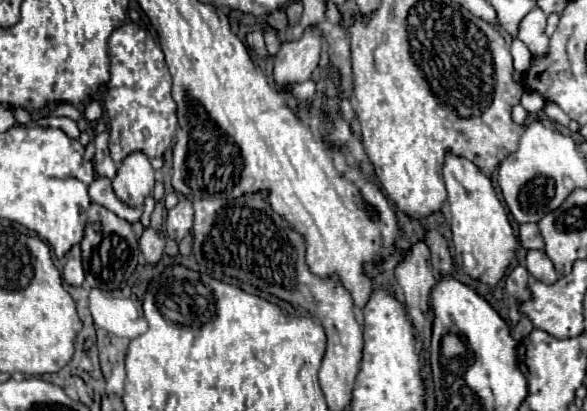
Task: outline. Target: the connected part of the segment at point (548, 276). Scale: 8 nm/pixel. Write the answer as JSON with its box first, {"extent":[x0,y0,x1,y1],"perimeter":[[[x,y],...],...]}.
{"extent":[526,250,558,284],"perimeter":[[[530,250],[528,252],[526,268],[536,280],[540,280],[544,284],[554,284],[558,280],[558,276],[554,272],[554,264],[546,256],[546,252],[542,252],[542,250]]]}

